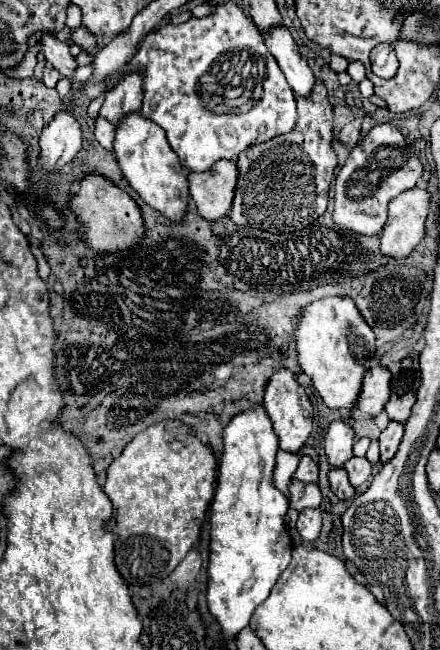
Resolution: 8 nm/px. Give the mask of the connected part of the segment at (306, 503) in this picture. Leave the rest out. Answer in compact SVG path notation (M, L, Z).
M293 478L289 492L291 492L289 506L299 512L305 508L319 508L319 504L321 504L321 492L319 492L317 484L305 484L305 482L299 482Z

